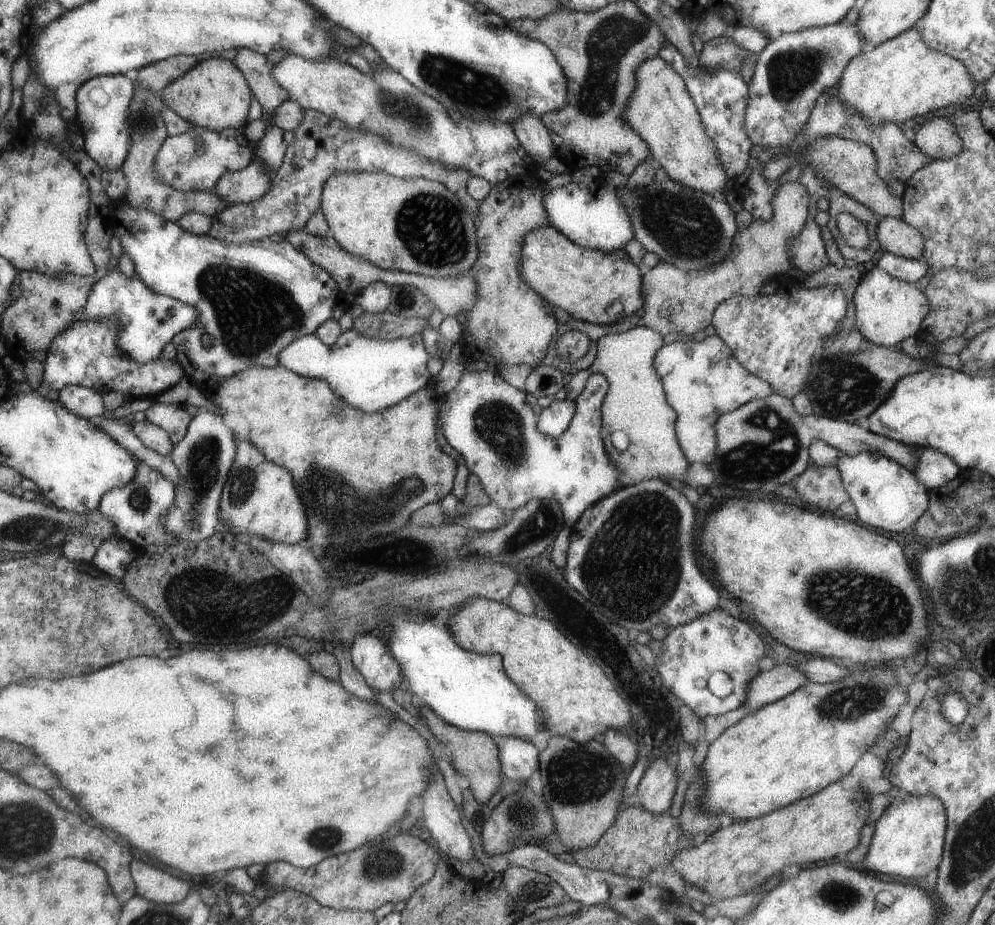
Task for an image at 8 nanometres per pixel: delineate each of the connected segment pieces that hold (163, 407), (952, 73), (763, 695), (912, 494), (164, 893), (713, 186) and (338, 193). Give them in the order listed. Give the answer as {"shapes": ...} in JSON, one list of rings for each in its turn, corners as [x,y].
{"shapes":[[[[154,400],[152,405],[145,410],[146,420],[168,431],[173,444],[179,443],[185,436],[189,422],[192,420],[186,411],[186,406],[164,404]]],[[[918,25],[878,46],[862,50],[849,62],[844,76],[838,83],[840,85],[837,93],[839,101],[876,125],[883,125],[884,123],[900,124],[915,116],[926,114],[926,112],[938,110],[942,107],[946,108],[950,104],[952,106],[962,104],[973,94],[974,86],[976,86],[965,63],[952,58],[950,55],[932,50],[921,36]]],[[[775,665],[770,671],[760,671],[749,682],[749,689],[742,705],[746,707],[746,712],[756,712],[766,704],[793,693],[806,681],[806,675],[798,668]]],[[[867,451],[851,457],[841,452],[836,466],[856,507],[856,516],[868,526],[902,532],[912,528],[929,508],[933,484],[888,457]]],[[[132,858],[132,878],[136,883],[136,894],[162,904],[181,903],[188,894],[188,882],[156,868],[141,859]]],[[[658,56],[645,60],[635,72],[637,85],[624,108],[624,118],[650,146],[650,157],[664,168],[670,179],[682,186],[714,196],[722,196],[730,179],[717,146],[705,130],[694,98],[682,74]]],[[[354,171],[341,172],[333,174],[332,177],[325,181],[324,192],[321,194],[320,207],[324,216],[326,217],[329,234],[336,239],[336,242],[349,253],[361,259],[367,260],[377,267],[383,269],[404,271],[407,273],[414,273],[417,275],[424,275],[434,278],[445,278],[446,276],[464,277],[467,272],[477,264],[479,248],[476,248],[476,227],[472,216],[466,214],[466,210],[462,208],[460,200],[456,198],[456,193],[452,194],[450,190],[440,181],[433,181],[432,179],[422,177],[400,178],[396,175],[388,174],[386,171]]]]}

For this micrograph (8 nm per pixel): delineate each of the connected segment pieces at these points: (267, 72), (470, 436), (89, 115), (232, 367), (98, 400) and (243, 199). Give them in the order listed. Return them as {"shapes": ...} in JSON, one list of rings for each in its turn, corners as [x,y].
{"shapes":[[[[242,48],[236,56],[237,65],[249,79],[254,96],[267,115],[275,113],[284,101],[291,98],[272,74],[272,69],[288,55],[286,51],[280,50],[280,52],[274,52],[268,56],[260,56],[248,48]]],[[[464,370],[456,388],[448,393],[447,401],[440,402],[437,426],[443,432],[446,442],[464,457],[469,472],[481,478],[484,490],[492,502],[501,509],[520,509],[533,498],[556,499],[563,508],[565,524],[574,529],[581,514],[589,506],[621,488],[618,484],[621,476],[611,463],[605,442],[601,437],[603,425],[601,408],[608,392],[608,379],[603,374],[594,373],[576,400],[578,410],[569,428],[562,436],[551,437],[536,430],[536,422],[539,420],[526,400],[526,393],[520,392],[519,389],[504,381],[499,371]]],[[[123,74],[102,75],[90,79],[78,91],[77,124],[80,125],[87,138],[87,152],[97,160],[106,171],[122,168],[128,154],[131,141],[129,106],[135,93],[136,82]]],[[[126,201],[115,203],[114,212],[115,214],[111,218],[116,223],[116,232],[120,235],[121,246],[124,253],[128,253],[130,258],[133,258],[136,274],[143,280],[143,283],[158,294],[175,298],[184,304],[193,306],[199,312],[196,322],[192,324],[191,327],[181,330],[181,332],[174,337],[172,343],[177,352],[174,360],[185,369],[185,376],[190,378],[202,389],[206,388],[207,390],[214,391],[220,379],[230,378],[233,374],[245,368],[253,367],[254,365],[275,367],[280,364],[279,355],[282,354],[282,350],[286,350],[297,338],[314,333],[320,325],[330,319],[336,319],[338,321],[342,314],[348,310],[351,301],[348,300],[343,292],[340,292],[341,287],[333,278],[333,275],[331,275],[325,267],[315,263],[306,252],[295,247],[290,239],[283,238],[281,242],[274,242],[266,237],[260,241],[245,242],[237,245],[228,244],[208,234],[192,234],[189,231],[185,231],[177,222],[167,221],[161,216],[154,214],[153,211],[138,210]]],[[[67,386],[62,391],[61,400],[71,411],[87,419],[94,420],[108,410],[105,405],[105,395],[85,386]]],[[[253,156],[248,166],[237,171],[224,172],[218,179],[213,191],[221,199],[226,199],[230,205],[236,203],[251,203],[252,201],[257,201],[260,197],[264,197],[269,192],[273,186],[271,180],[274,174],[276,174],[274,170],[272,170],[271,174],[271,170],[260,159]]]]}

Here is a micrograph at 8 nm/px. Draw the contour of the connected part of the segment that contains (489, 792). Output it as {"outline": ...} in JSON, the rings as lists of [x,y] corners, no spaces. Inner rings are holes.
{"outline":[[[426,703],[418,708],[418,712],[420,712],[427,726],[430,727],[432,734],[448,748],[457,770],[469,778],[469,786],[476,800],[482,804],[495,800],[497,788],[504,780],[504,774],[502,774],[499,748],[494,736],[482,731],[469,731],[451,725]]]}

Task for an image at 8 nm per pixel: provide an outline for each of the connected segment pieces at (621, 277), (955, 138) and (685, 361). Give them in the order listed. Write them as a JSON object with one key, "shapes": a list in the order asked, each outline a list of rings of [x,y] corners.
{"shapes":[[[[550,224],[539,226],[525,234],[520,272],[521,277],[545,301],[550,305],[566,310],[571,317],[581,321],[588,321],[597,325],[609,325],[629,317],[633,312],[639,311],[643,305],[641,282],[644,274],[641,272],[641,267],[629,257],[624,249],[615,250],[611,253],[581,247]]],[[[934,117],[916,126],[913,143],[934,161],[957,157],[964,146],[954,123],[946,117]]],[[[716,334],[705,337],[701,342],[677,340],[662,345],[654,357],[653,366],[661,375],[670,406],[677,411],[677,439],[692,466],[708,466],[715,460],[716,424],[724,414],[732,413],[754,399],[776,394],[774,386],[746,370],[730,346]]]]}

